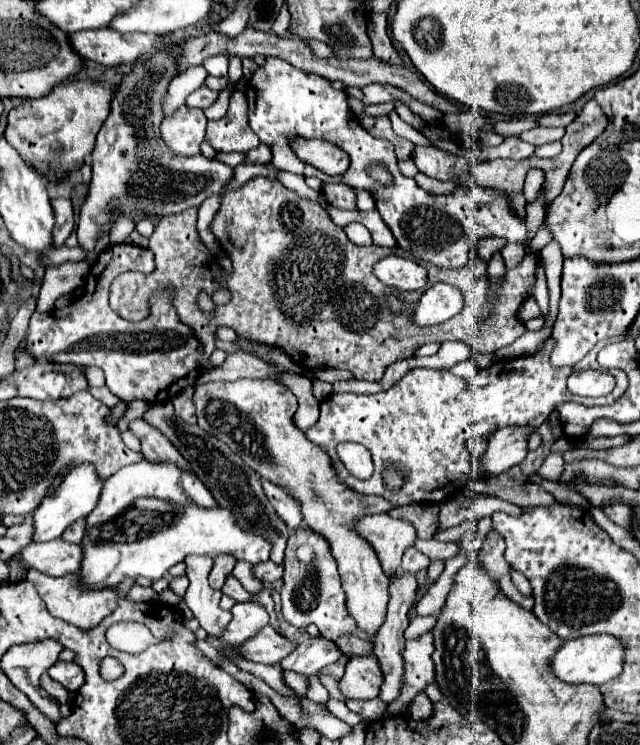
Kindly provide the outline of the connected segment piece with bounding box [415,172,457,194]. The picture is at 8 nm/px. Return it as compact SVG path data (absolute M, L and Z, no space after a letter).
M419 172L419 174L415 176L415 182L417 182L425 192L429 192L429 194L451 194L451 192L457 188L457 186L451 184L451 182L443 182L443 180L429 178L429 176L425 176L423 172Z

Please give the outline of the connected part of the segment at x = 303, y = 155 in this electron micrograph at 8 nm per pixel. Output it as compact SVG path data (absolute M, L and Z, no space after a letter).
M297 136L289 142L289 146L303 162L319 168L325 174L343 174L349 168L349 156L331 142Z

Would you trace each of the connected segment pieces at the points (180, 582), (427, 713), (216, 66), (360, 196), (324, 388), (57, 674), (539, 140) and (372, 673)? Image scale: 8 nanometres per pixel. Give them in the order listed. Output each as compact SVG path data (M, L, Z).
M186 575L174 577L172 578L169 586L171 586L171 589L175 592L175 594L177 594L180 598L183 598L189 586L189 579Z
M421 692L421 694L417 694L417 696L413 698L413 704L411 704L411 708L409 708L409 714L411 714L411 718L415 718L415 720L427 720L427 718L431 718L431 714L433 714L433 704L431 704L431 700L427 698L425 692Z
M215 54L203 62L203 68L209 72L209 76L225 76L229 66L229 54Z
M357 190L357 208L359 210L373 210L375 198L371 198L371 194L367 194L367 190Z
M318 379L313 382L312 390L313 395L319 402L322 402L333 393L332 384Z
M57 662L49 668L47 672L53 680L57 680L59 684L63 684L69 692L79 690L79 686L83 686L85 678L83 678L83 670L81 666L77 666L75 662Z
M537 126L533 130L527 130L527 132L519 134L519 138L523 138L525 142L531 142L533 146L539 146L539 144L545 144L545 142L561 140L563 134L565 134L565 128L543 128L543 126Z
M371 652L367 656L353 656L347 662L347 670L339 686L347 698L369 700L379 696L381 684L383 684L383 672L379 660Z

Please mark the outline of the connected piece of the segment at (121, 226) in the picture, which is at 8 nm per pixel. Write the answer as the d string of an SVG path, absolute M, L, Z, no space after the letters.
M123 218L121 222L115 224L115 228L113 228L113 232L111 232L111 244L119 244L119 242L123 242L133 230L135 230L135 222Z

